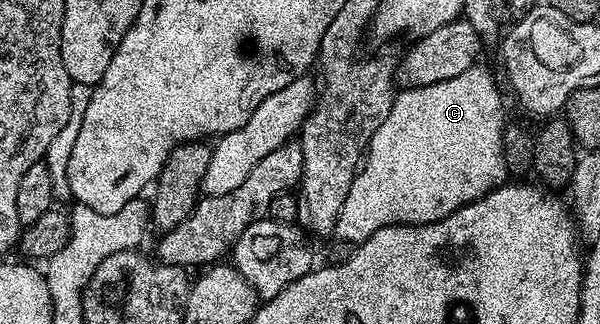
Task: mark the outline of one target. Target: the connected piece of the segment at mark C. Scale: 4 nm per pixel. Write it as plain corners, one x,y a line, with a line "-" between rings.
478,64
467,68
460,76
455,76
455,80
439,80
439,84
427,84
426,86
416,86
410,90
402,89
394,97
391,112
387,112
387,120
379,124
375,136
371,136
368,151
363,159
363,165
353,176
351,192
347,192
347,200
343,200
343,208
339,208
339,220
335,231
336,237
342,242
360,244
366,242
375,232
379,232
388,226
422,226
428,222
442,222
451,212
455,212
461,206
471,204
479,200
488,190
493,190
502,185
506,177
505,157
501,149
503,148
503,132
507,125
505,110
501,107
501,94
497,91
497,82

